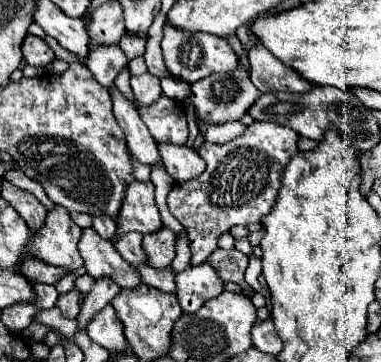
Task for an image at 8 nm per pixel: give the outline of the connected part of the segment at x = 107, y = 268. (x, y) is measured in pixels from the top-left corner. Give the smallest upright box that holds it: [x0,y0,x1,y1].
[78,229,142,289]

